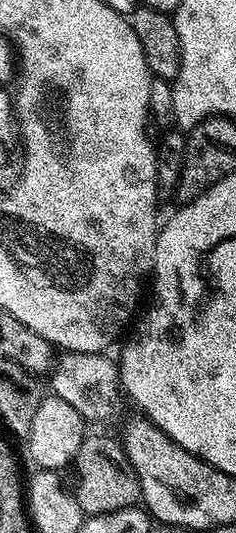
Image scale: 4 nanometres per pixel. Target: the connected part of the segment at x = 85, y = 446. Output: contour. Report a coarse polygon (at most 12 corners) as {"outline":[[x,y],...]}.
{"outline":[[87,435],[72,493],[86,516],[133,508],[142,491],[115,437]]}

